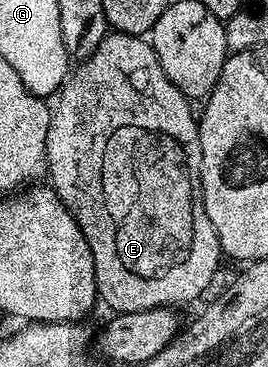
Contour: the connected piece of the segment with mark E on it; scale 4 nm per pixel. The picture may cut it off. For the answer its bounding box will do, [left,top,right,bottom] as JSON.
[47,31,221,314]

